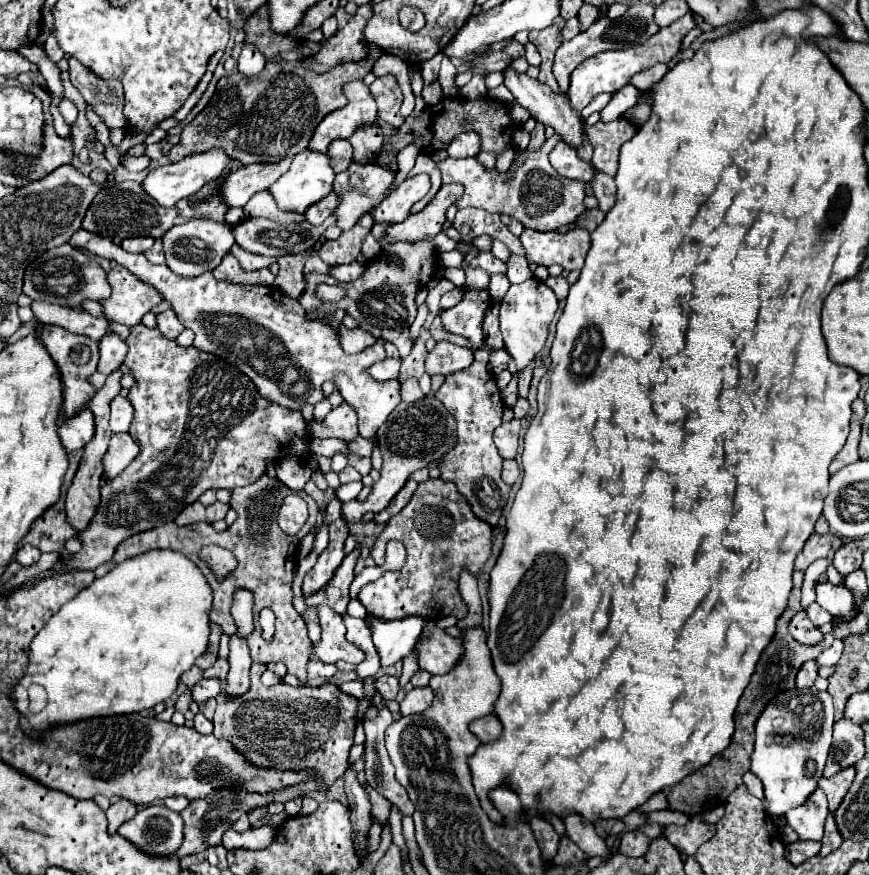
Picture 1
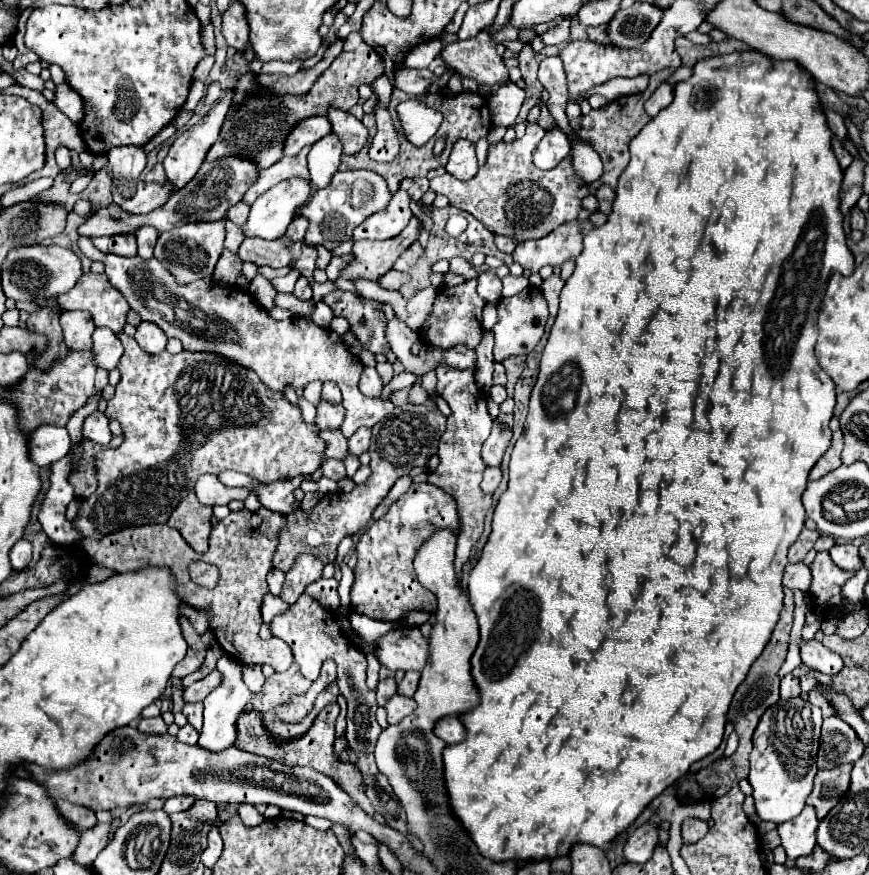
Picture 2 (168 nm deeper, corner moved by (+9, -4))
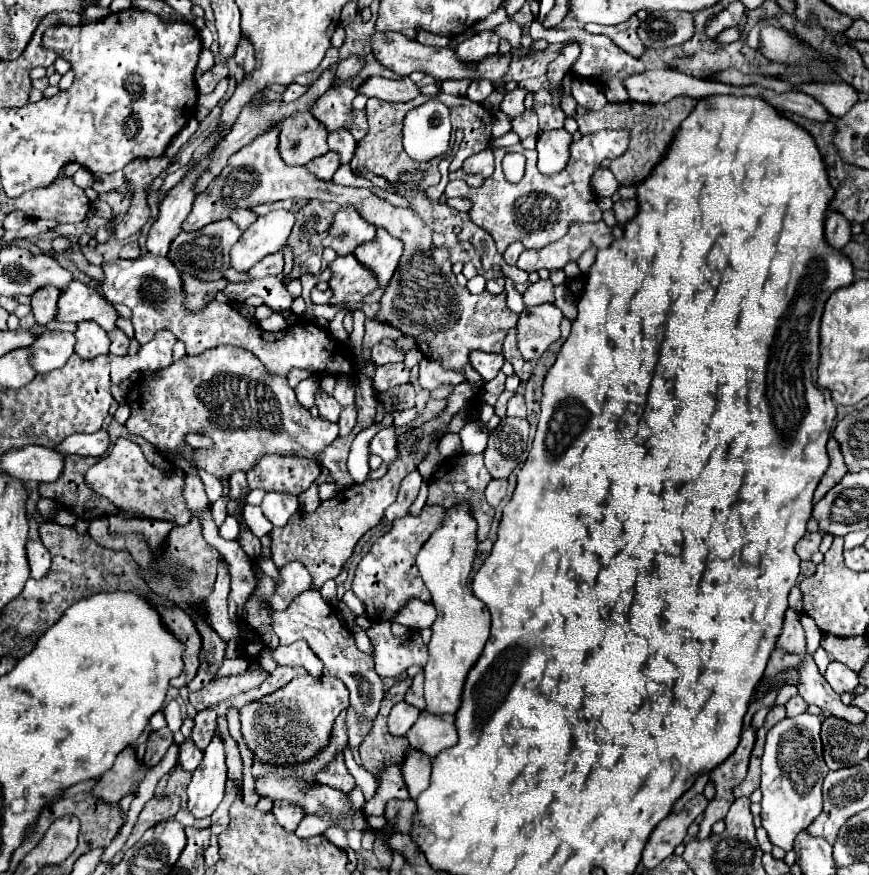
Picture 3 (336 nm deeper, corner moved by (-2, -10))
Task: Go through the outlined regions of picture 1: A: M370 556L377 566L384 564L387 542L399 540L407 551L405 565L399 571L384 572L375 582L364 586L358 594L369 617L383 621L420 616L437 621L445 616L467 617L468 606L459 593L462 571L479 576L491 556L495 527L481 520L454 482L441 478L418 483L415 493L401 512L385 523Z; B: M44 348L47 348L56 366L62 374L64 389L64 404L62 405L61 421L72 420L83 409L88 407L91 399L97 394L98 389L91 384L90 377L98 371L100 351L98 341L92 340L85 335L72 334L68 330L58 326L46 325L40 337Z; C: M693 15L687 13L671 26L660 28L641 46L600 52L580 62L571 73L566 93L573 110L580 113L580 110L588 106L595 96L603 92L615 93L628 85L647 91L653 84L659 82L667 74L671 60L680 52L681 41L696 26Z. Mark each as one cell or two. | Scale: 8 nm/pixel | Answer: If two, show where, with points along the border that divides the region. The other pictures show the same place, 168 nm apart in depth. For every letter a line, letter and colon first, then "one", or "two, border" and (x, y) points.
A: one
B: one
C: two, border (669, 64), (664, 62), (653, 64), (638, 73), (630, 84)

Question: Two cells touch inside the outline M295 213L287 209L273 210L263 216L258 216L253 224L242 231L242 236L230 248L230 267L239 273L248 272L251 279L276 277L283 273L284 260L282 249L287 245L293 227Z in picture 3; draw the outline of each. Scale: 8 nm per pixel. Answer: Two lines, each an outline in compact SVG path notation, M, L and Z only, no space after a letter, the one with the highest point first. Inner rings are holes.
M287 209L258 216L230 248L230 267L239 273L248 272L264 256L282 251L295 227L295 221L295 213Z
M282 251L272 252L264 259L259 260L248 271L248 276L251 279L260 279L266 277L276 277L283 273L284 260Z

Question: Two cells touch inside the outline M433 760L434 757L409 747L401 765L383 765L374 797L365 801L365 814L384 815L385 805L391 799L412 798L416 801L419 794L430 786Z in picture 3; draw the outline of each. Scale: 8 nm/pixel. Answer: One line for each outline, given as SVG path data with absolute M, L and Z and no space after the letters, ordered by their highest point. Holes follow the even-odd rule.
M408 748L400 765L408 794L413 801L424 789L430 786L434 757L424 755L421 751Z
M383 765L378 776L378 788L374 797L365 801L364 812L368 816L381 816L389 800L407 798L410 796L400 765Z

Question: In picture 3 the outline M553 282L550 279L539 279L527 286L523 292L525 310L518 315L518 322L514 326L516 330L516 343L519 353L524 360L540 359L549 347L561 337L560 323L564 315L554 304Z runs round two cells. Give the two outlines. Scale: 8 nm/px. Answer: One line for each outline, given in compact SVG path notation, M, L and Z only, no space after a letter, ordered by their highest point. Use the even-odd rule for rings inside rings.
M550 279L536 280L536 282L530 283L523 292L523 303L526 307L554 303L553 288L553 282Z
M554 303L525 307L514 326L517 348L524 360L540 359L561 337L563 317L563 312Z

